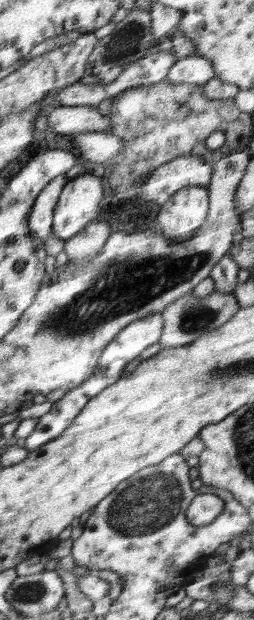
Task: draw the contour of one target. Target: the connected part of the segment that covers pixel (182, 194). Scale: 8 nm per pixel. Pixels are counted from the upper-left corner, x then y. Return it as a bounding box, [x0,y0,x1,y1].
[157,185,210,240]

